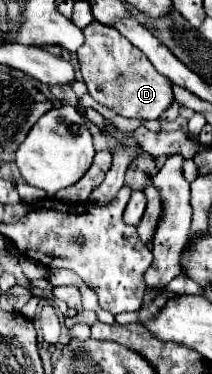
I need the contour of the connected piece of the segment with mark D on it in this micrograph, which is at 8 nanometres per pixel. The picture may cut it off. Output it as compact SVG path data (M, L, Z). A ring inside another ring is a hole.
M93 20L83 28L85 44L77 50L79 66L89 94L109 110L125 118L147 118L155 120L175 102L173 84L169 78L159 74L155 66L137 50L125 36L121 36L113 26L105 26Z

